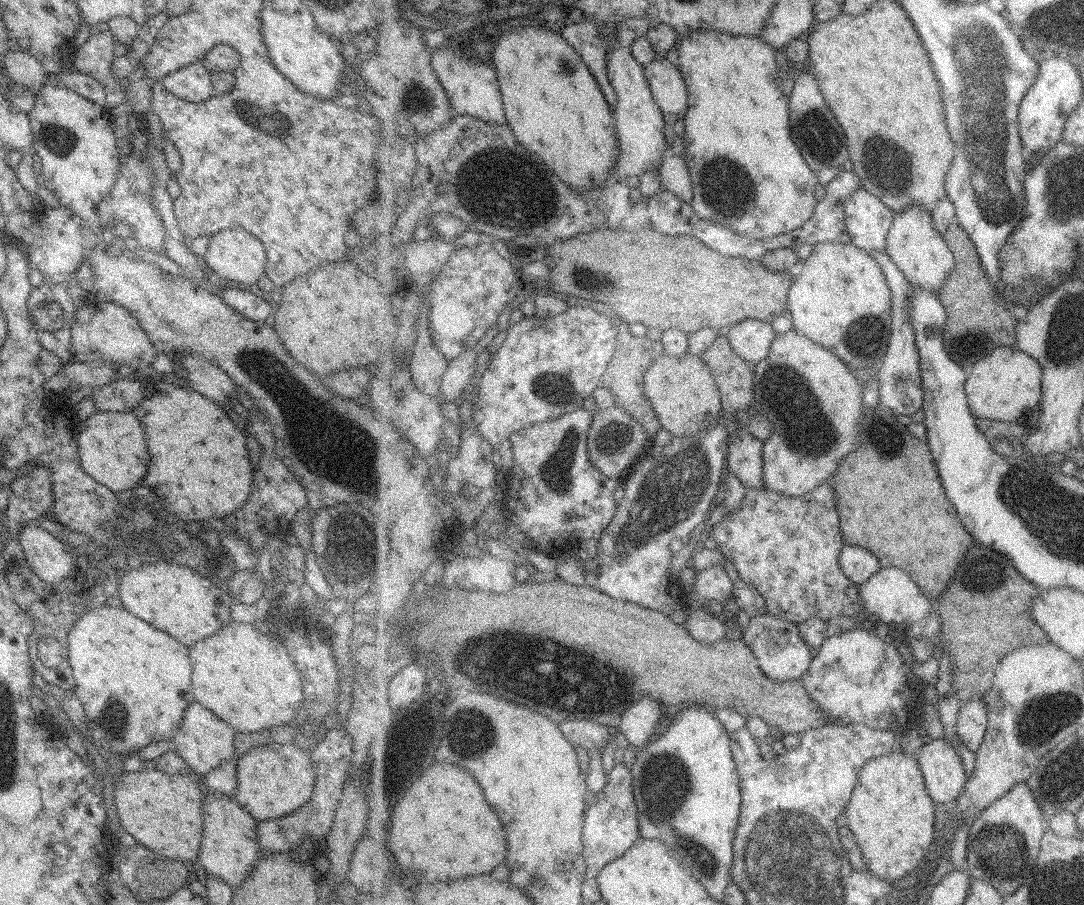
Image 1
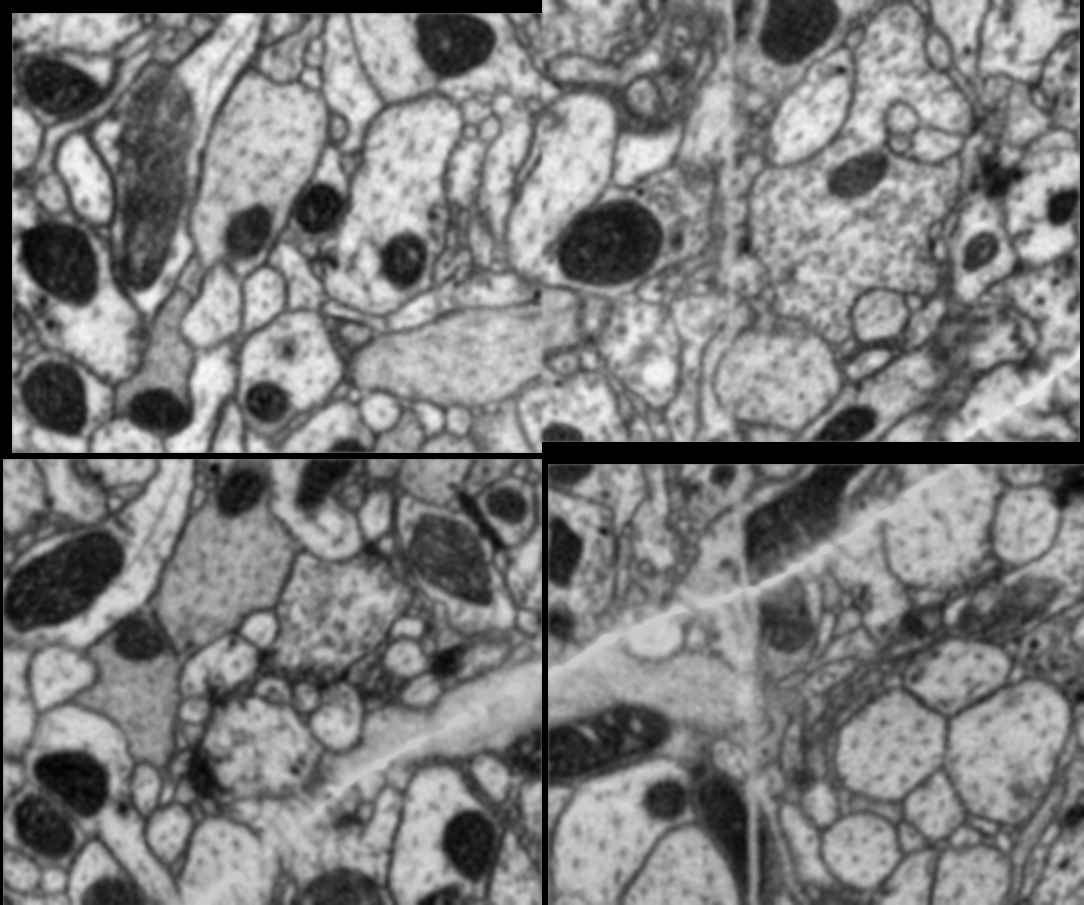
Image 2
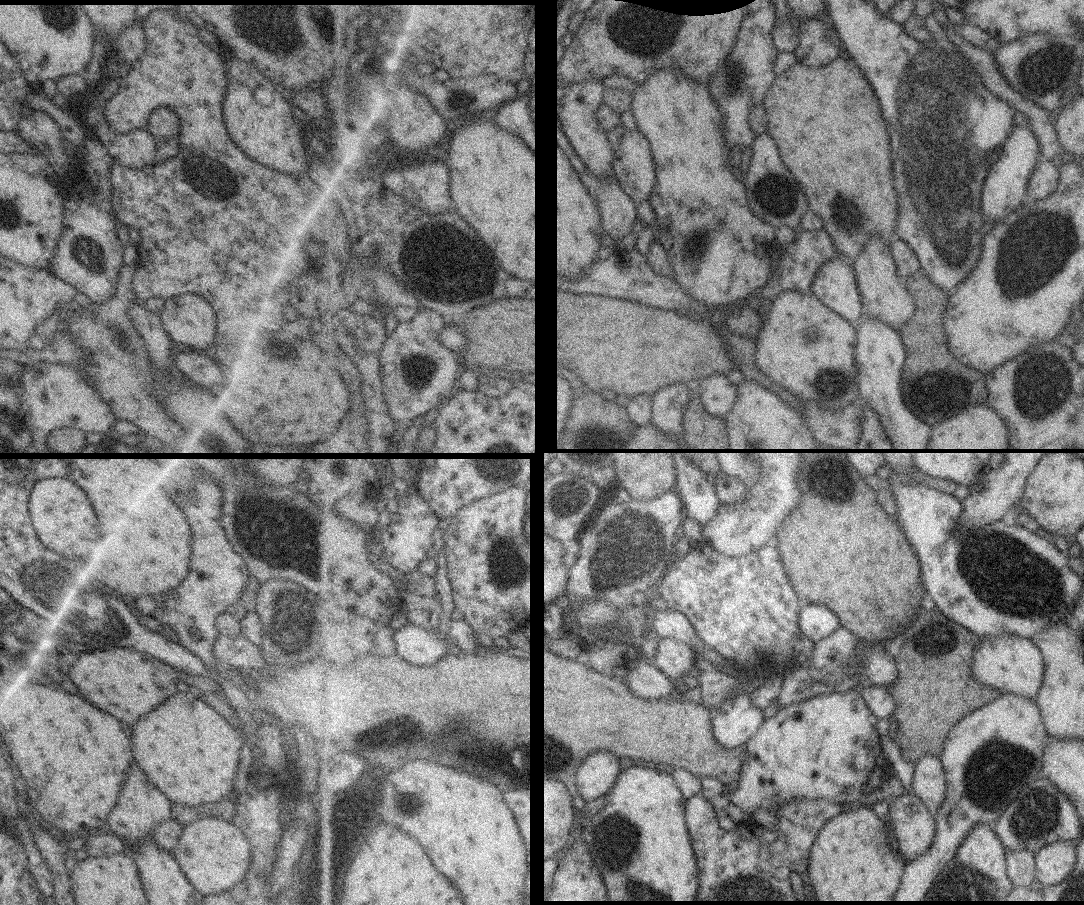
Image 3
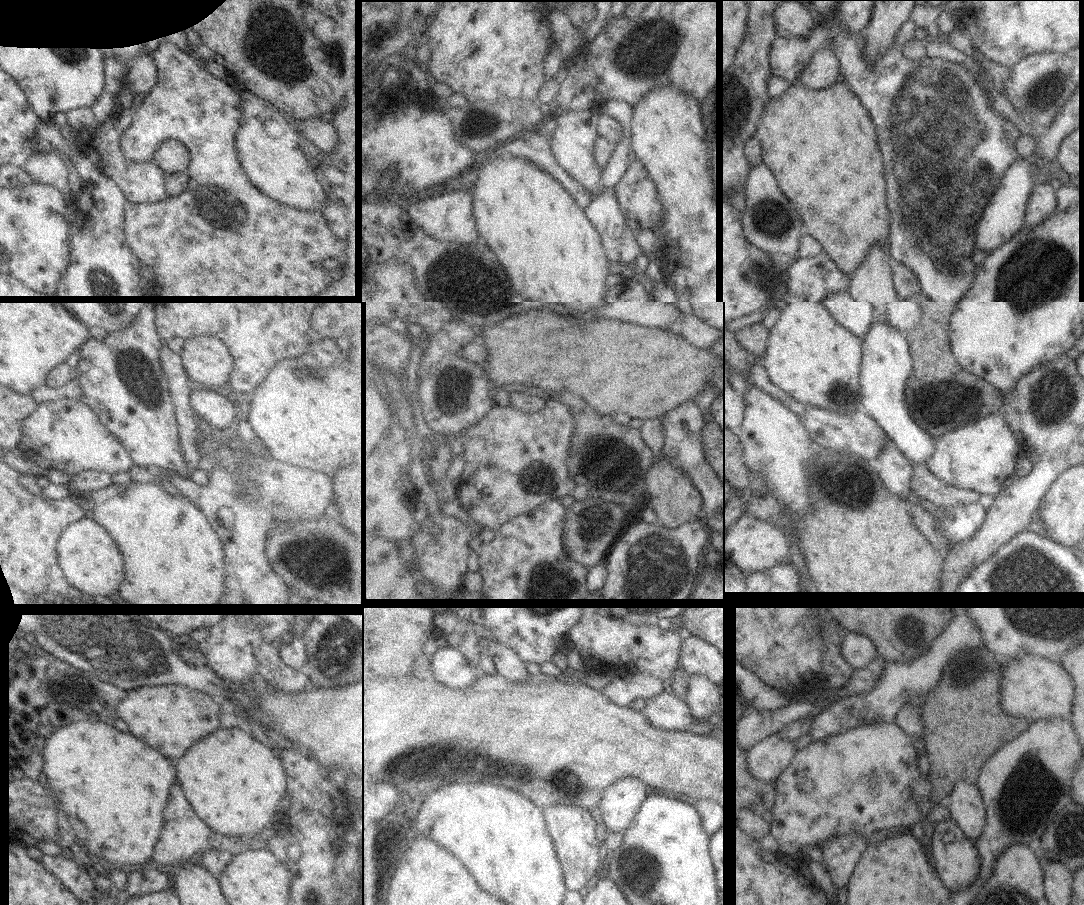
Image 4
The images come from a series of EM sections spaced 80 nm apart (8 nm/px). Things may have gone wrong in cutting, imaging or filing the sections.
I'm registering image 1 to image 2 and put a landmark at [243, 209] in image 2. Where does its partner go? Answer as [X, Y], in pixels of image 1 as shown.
[890, 137]

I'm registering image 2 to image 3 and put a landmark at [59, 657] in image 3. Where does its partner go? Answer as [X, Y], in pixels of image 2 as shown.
[1018, 651]

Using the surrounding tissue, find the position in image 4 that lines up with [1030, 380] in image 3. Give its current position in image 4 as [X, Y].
[1040, 391]

